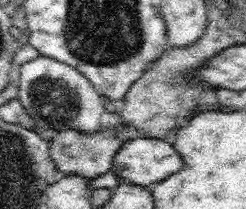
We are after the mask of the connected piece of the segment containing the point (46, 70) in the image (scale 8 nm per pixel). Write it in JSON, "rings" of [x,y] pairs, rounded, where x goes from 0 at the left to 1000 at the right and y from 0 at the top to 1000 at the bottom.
{"rings":[[[159,258],[77,316],[77,359],[73,483],[134,569],[150,636],[187,617],[232,632],[313,617],[337,641],[366,641],[411,608],[411,550],[427,536],[411,455],[313,325],[232,292],[232,278]]]}

